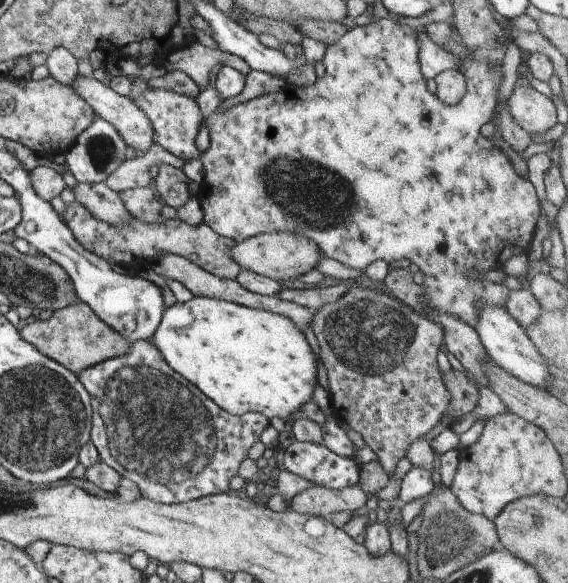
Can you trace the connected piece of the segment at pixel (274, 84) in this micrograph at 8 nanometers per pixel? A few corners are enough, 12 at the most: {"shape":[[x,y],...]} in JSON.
{"shape":[[251,70],[236,96],[215,109],[228,110],[261,94],[287,87],[284,78]]}

